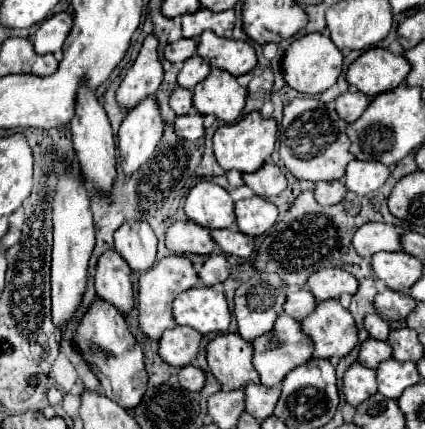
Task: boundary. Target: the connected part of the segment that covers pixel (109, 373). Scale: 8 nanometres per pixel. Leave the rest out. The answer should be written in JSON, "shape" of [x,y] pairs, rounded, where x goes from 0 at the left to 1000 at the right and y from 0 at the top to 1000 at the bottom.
{"shape":[[[226,699],[184,760],[179,807],[198,825],[198,839],[212,848],[216,867],[231,876],[245,918],[259,932],[268,932],[296,956],[311,956],[329,942],[348,895],[348,876],[339,862],[339,830],[334,811],[306,779],[292,737],[278,732],[273,718],[259,718],[249,704]]]}

